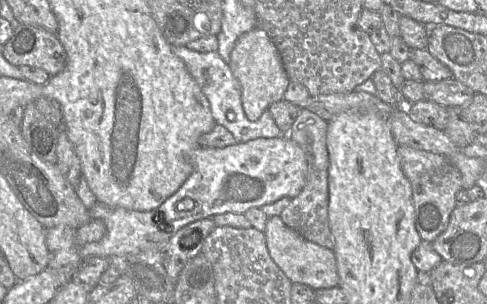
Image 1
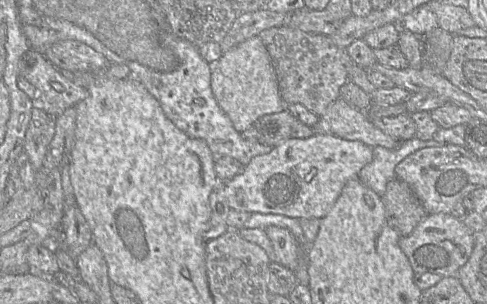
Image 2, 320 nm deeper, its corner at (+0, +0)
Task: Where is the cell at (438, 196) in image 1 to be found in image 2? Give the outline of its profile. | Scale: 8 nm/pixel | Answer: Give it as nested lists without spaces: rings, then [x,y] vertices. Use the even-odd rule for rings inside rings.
[[[398,178],[388,182],[382,201],[387,223],[400,238],[410,235],[428,215],[409,185]]]

